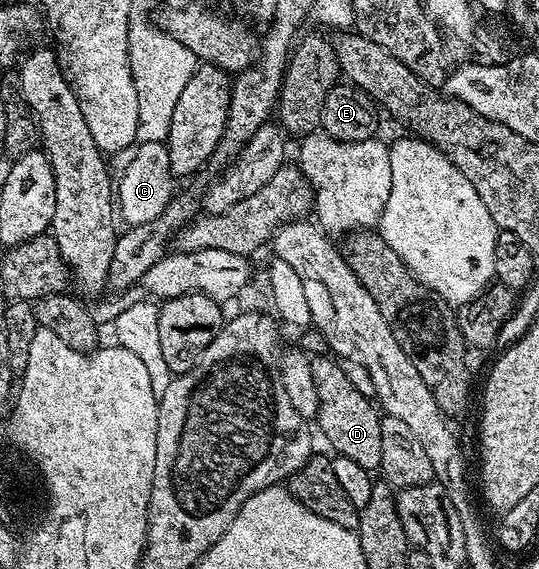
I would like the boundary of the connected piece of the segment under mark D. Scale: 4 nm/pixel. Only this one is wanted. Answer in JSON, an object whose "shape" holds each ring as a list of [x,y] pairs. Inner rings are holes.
{"shape":[[[318,355],[312,360],[312,379],[316,379],[316,396],[319,397],[316,424],[337,456],[353,459],[360,467],[371,471],[381,470],[380,423],[382,417],[375,402],[361,394],[348,379],[345,368],[333,356]]]}

